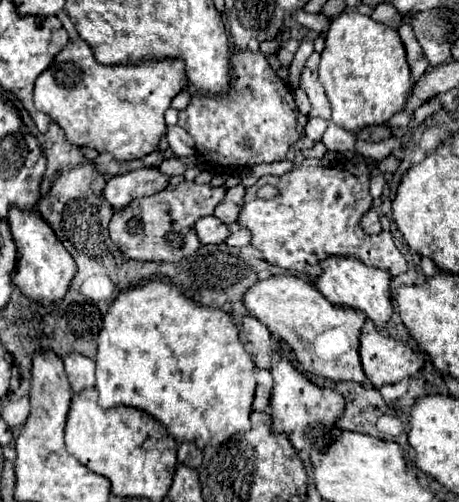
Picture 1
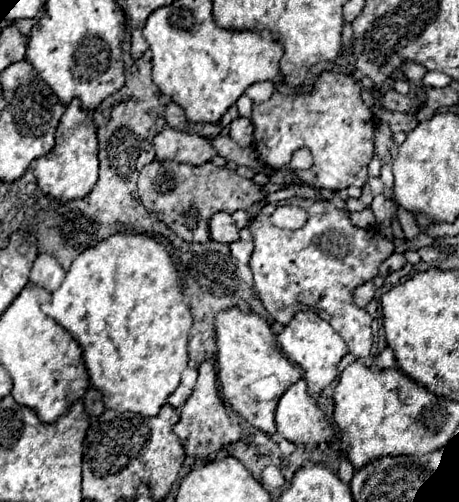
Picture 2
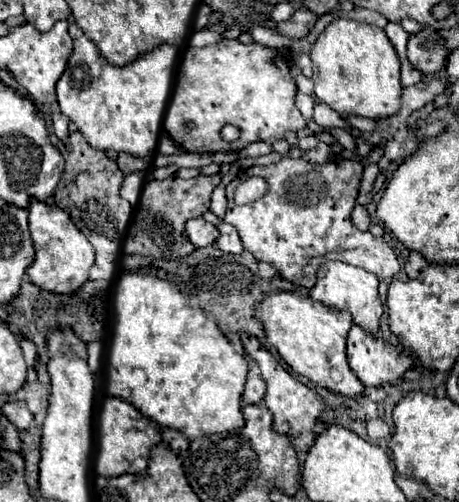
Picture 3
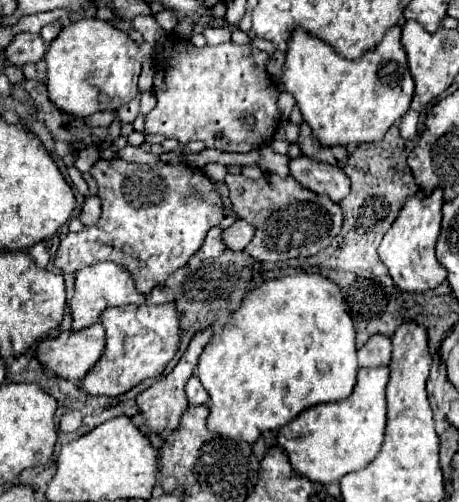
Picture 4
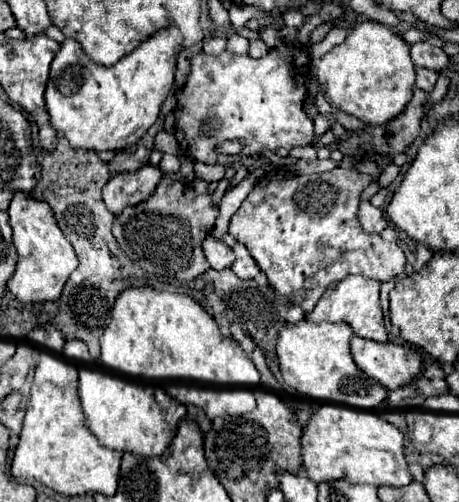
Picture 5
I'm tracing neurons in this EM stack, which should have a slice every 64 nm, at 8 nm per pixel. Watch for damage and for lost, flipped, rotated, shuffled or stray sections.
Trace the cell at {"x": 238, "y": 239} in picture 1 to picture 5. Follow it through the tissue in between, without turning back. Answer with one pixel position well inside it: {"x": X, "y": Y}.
{"x": 244, "y": 266}

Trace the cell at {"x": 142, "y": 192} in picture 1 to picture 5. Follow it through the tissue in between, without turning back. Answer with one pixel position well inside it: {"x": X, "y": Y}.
{"x": 123, "y": 190}

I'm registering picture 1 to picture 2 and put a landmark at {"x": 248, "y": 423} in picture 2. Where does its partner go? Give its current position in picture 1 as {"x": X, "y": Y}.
{"x": 342, "y": 384}

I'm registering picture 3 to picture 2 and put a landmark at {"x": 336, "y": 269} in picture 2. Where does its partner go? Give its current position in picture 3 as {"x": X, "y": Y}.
{"x": 322, "y": 213}

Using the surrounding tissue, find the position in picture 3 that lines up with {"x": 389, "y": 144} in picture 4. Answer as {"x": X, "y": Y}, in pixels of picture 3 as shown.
{"x": 82, "y": 146}

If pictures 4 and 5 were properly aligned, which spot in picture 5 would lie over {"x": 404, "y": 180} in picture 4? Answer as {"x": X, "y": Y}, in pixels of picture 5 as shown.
{"x": 47, "y": 191}

